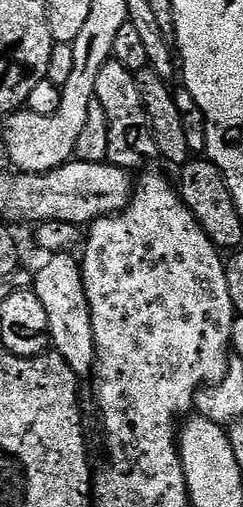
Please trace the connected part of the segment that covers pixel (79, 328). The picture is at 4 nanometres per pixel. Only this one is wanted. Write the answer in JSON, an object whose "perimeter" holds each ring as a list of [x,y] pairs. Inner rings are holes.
{"perimeter":[[[68,252],[51,255],[48,263],[40,271],[35,271],[34,289],[38,300],[42,300],[42,308],[46,308],[51,349],[60,354],[78,376],[88,376],[96,361],[92,317],[84,291],[84,277],[80,275],[80,263],[72,257]]]}

